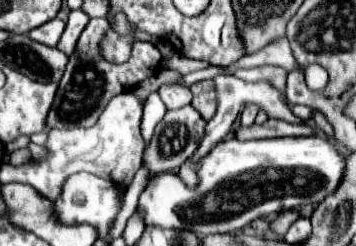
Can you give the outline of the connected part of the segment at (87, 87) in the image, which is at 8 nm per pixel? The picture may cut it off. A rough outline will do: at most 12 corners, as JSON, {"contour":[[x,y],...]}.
{"contour":[[106,18],[68,56],[48,128],[92,126],[106,104],[158,72],[162,54],[134,42],[124,64],[100,56]]}

